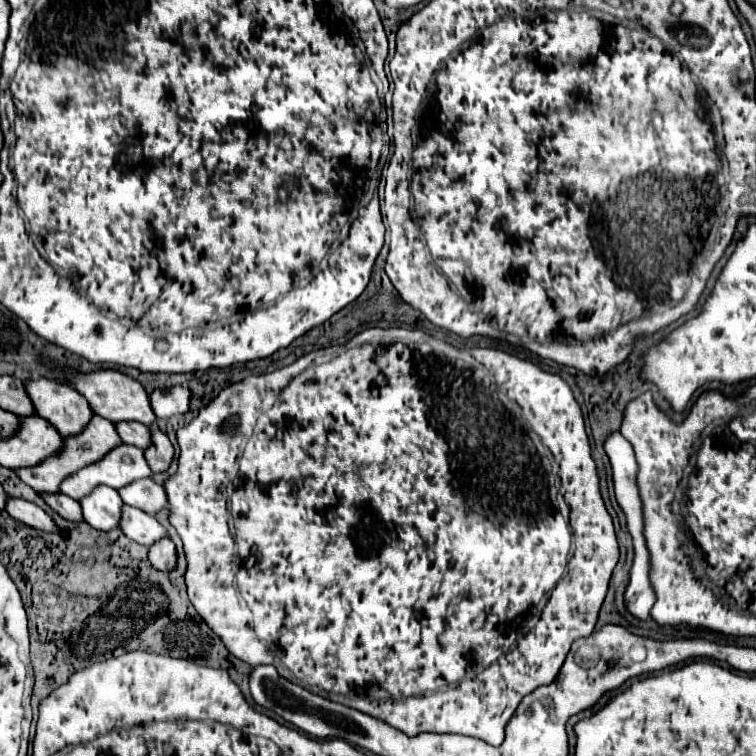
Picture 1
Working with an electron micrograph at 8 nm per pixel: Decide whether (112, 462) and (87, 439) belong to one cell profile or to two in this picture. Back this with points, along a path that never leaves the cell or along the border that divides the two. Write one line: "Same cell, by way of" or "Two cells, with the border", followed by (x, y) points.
Two cells, with the border (69, 476), (74, 474), (75, 471), (80, 470), (80, 468), (98, 461), (104, 454), (107, 454), (107, 451), (113, 450), (116, 446), (123, 443)

